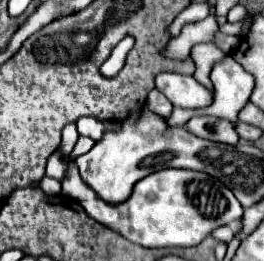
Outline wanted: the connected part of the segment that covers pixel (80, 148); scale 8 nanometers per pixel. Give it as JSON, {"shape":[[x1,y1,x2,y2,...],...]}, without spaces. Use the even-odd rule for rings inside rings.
{"shape":[[79,137,73,151,71,152,71,154,69,155,69,157,72,160,75,160,75,158,77,158,78,156,87,153,95,144,95,141,93,141,91,138,89,137]]}

